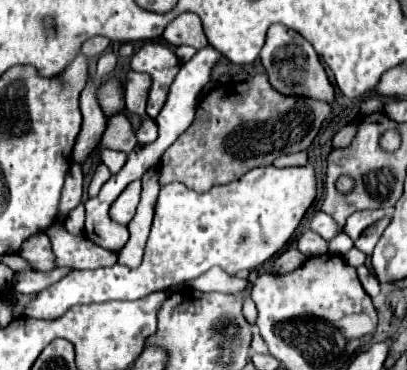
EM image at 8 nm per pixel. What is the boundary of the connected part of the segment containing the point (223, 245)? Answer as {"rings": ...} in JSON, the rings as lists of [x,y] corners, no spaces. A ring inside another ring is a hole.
{"rings":[[[311,164],[301,168],[253,168],[239,180],[215,186],[207,192],[195,192],[179,182],[161,186],[143,264],[139,268],[133,270],[113,264],[97,270],[73,270],[41,290],[37,300],[27,306],[25,316],[55,320],[75,304],[139,300],[193,280],[211,266],[221,266],[227,274],[255,270],[289,242],[315,198],[317,178]]]}

